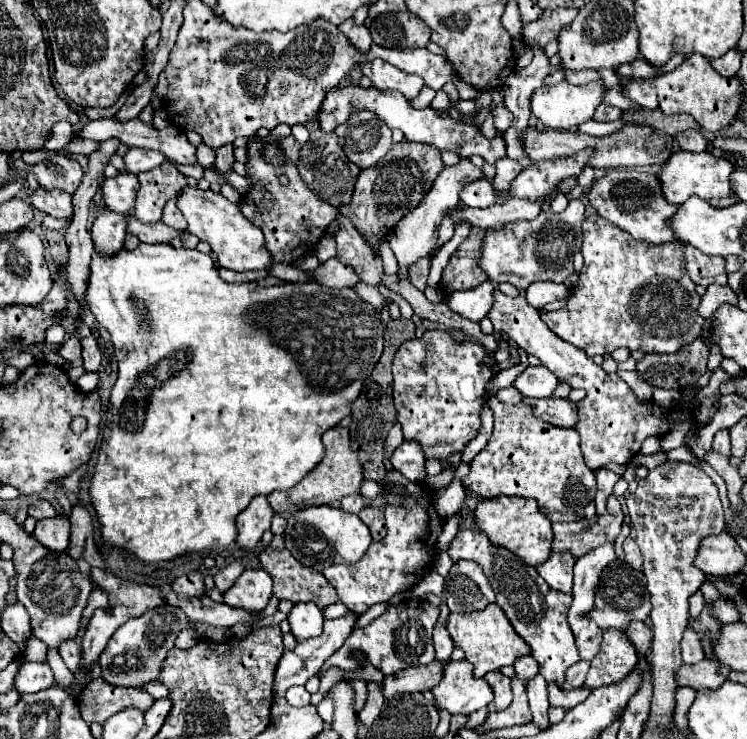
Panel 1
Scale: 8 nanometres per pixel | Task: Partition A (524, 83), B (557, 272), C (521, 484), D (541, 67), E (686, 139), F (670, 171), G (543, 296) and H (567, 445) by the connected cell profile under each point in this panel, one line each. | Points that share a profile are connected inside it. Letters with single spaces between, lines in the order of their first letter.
A D
B
C H
E
F
G

